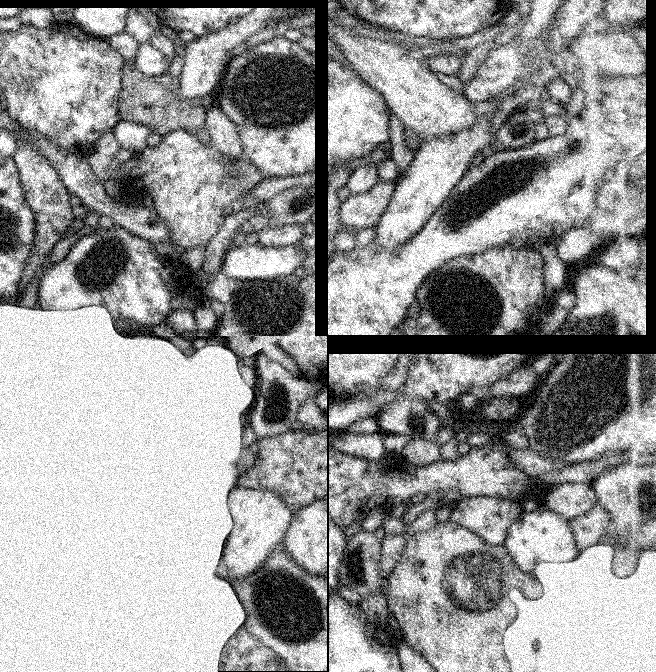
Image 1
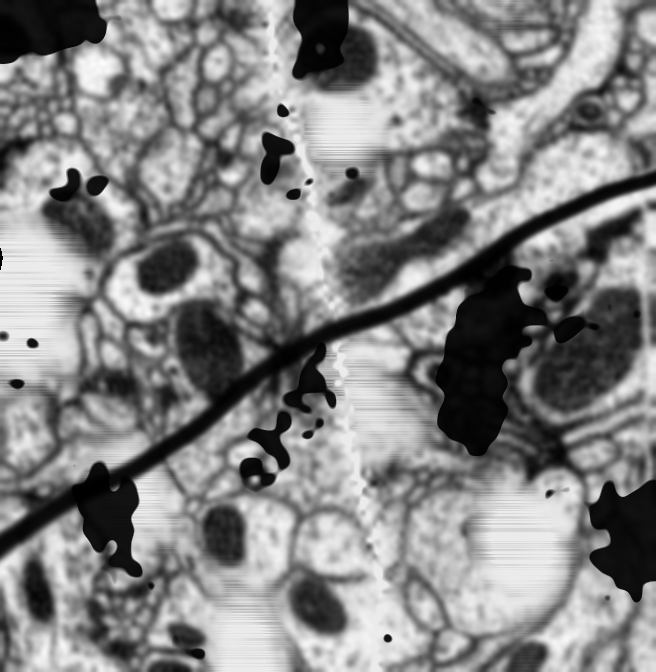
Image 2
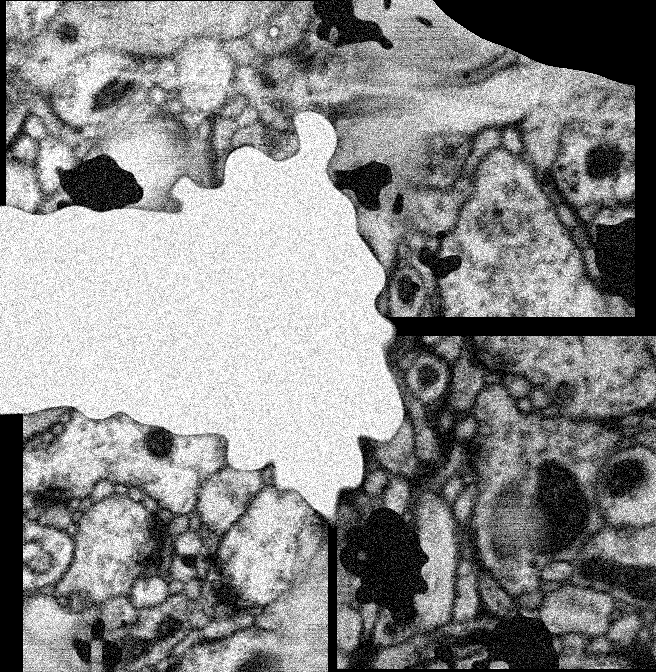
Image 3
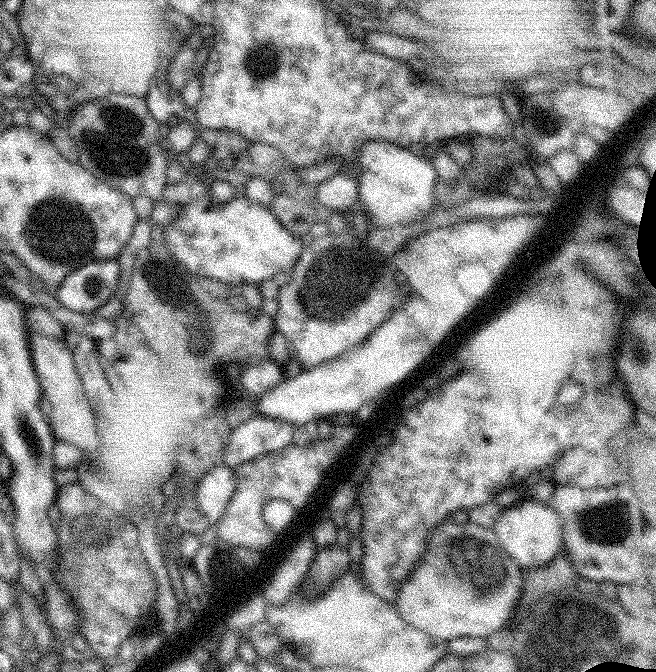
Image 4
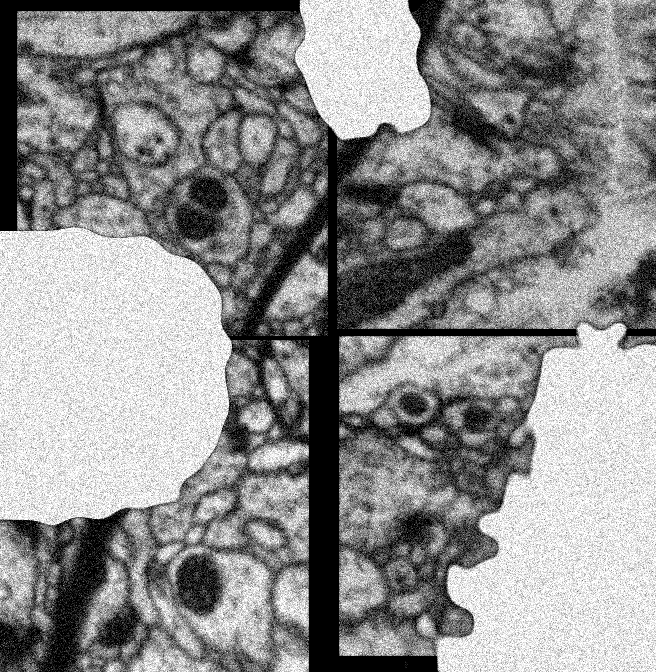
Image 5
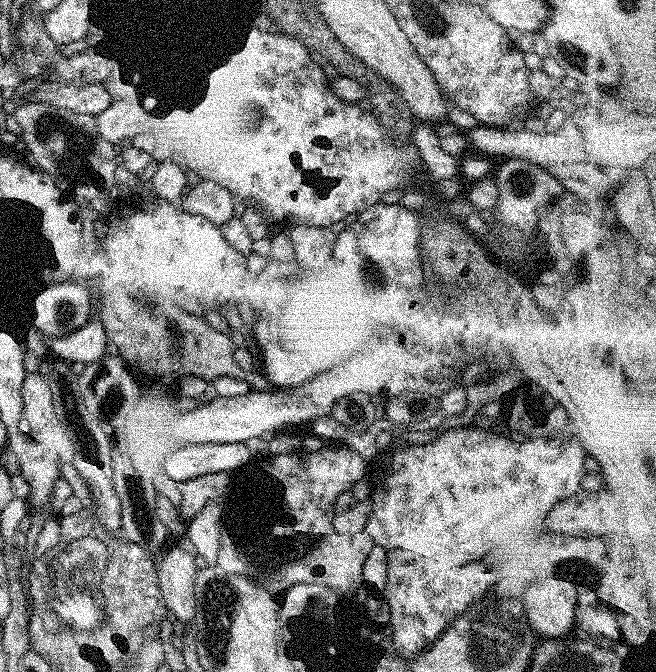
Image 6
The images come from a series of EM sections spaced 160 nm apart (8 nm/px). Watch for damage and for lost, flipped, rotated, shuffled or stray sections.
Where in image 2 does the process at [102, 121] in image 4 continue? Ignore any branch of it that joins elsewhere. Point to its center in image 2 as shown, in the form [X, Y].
[166, 171]

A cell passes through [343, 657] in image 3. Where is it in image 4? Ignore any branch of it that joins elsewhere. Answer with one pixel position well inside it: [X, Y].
[88, 289]

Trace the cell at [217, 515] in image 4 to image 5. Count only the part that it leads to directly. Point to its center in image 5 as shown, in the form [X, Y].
[221, 503]

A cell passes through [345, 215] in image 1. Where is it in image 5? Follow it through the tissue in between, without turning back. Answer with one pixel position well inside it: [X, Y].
[406, 233]

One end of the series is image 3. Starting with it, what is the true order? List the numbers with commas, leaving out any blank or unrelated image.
3, 6, 4, 5, 2, 1

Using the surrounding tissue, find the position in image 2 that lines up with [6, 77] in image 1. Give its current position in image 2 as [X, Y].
[77, 58]

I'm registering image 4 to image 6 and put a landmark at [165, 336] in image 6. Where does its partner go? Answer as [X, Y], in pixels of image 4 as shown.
[189, 321]

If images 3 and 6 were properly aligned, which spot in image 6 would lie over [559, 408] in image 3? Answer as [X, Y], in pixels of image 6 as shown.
[374, 550]

